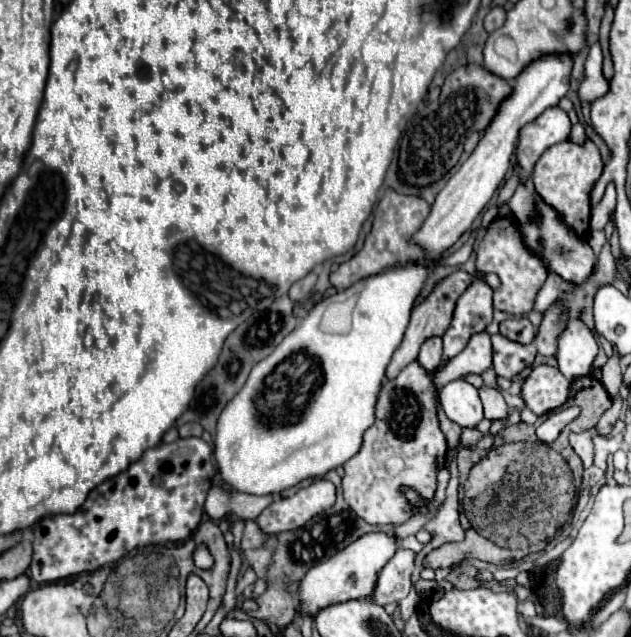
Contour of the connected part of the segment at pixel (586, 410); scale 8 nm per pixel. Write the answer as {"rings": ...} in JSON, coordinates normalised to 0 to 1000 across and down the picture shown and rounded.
{"rings":[[[924,590],[924,593],[911,593],[905,600],[902,625],[883,644],[902,641],[902,637],[918,637],[921,650],[914,656],[937,656],[937,669],[943,669],[949,662],[949,656],[956,653],[956,647],[968,637],[968,625],[946,593]]]}

